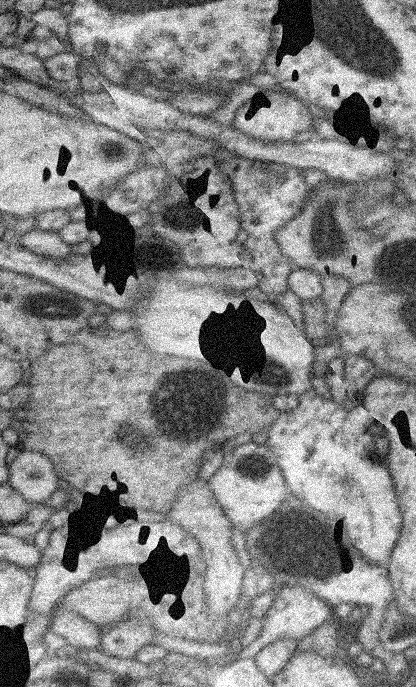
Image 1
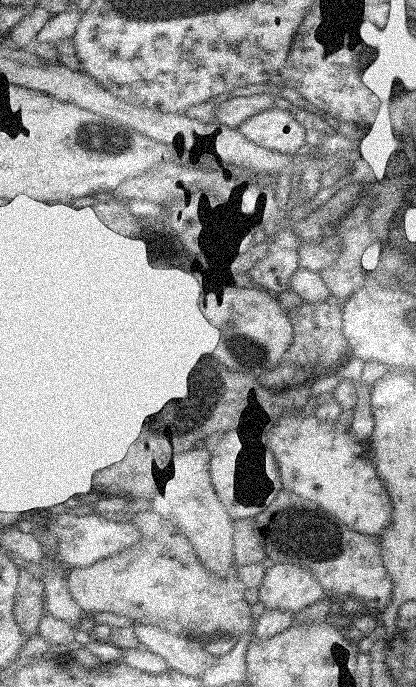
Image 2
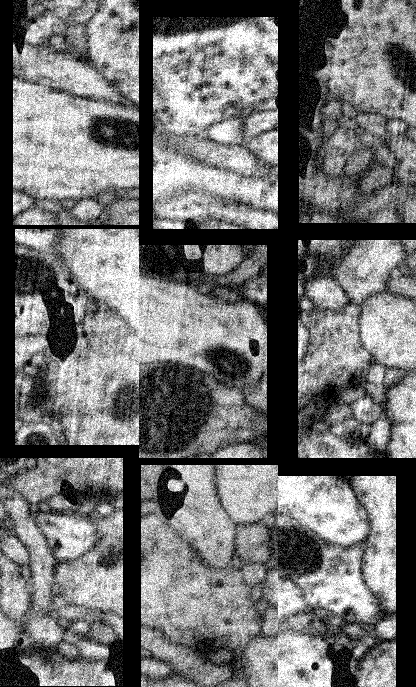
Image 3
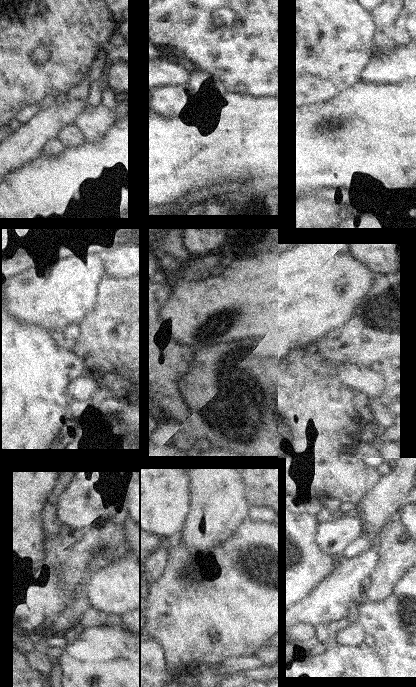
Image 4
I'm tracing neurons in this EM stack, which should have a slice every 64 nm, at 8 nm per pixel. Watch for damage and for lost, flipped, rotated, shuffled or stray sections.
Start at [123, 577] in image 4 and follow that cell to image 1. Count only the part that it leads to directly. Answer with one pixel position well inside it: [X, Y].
[298, 612]

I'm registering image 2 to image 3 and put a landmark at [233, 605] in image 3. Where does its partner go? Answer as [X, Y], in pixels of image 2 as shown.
[231, 598]

